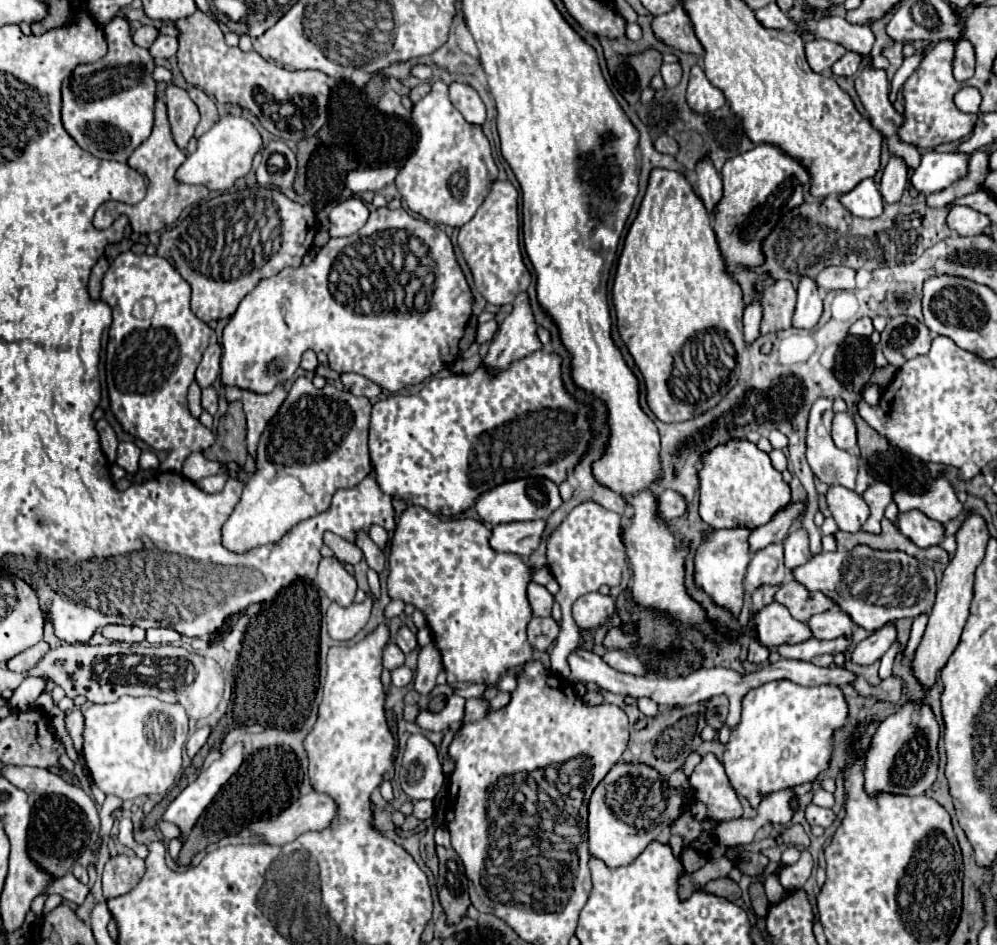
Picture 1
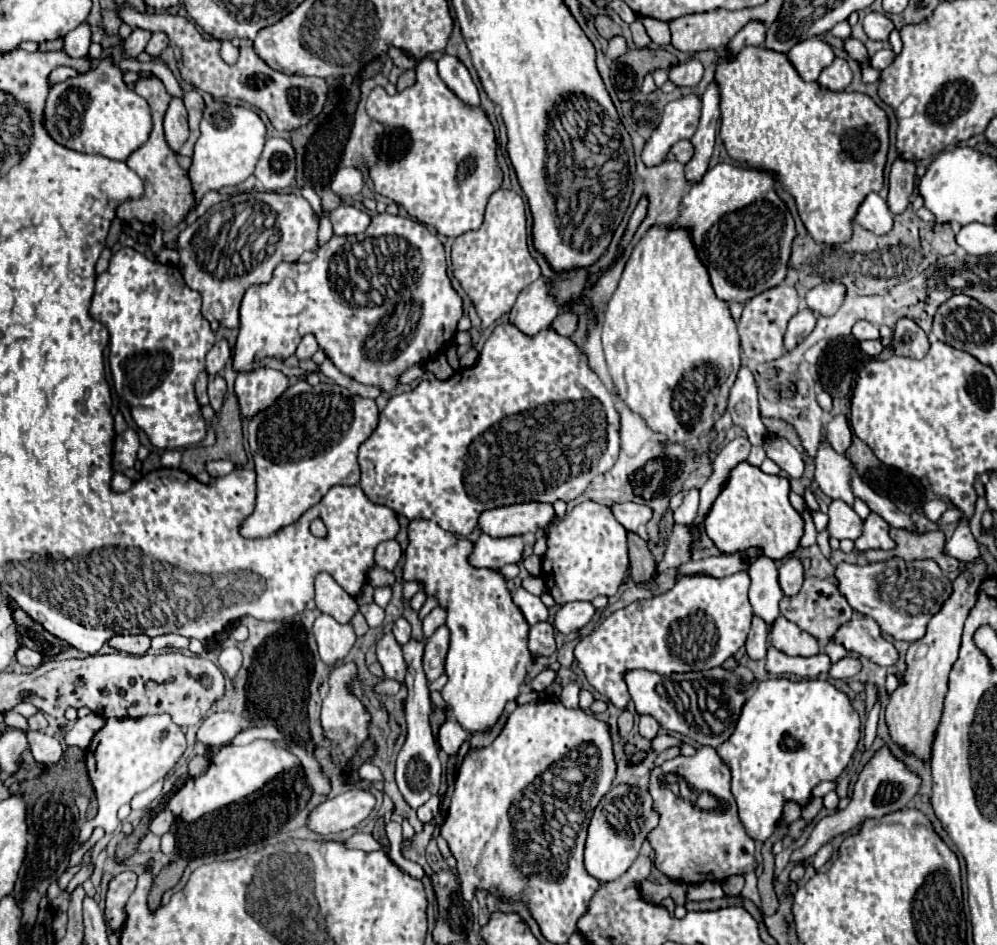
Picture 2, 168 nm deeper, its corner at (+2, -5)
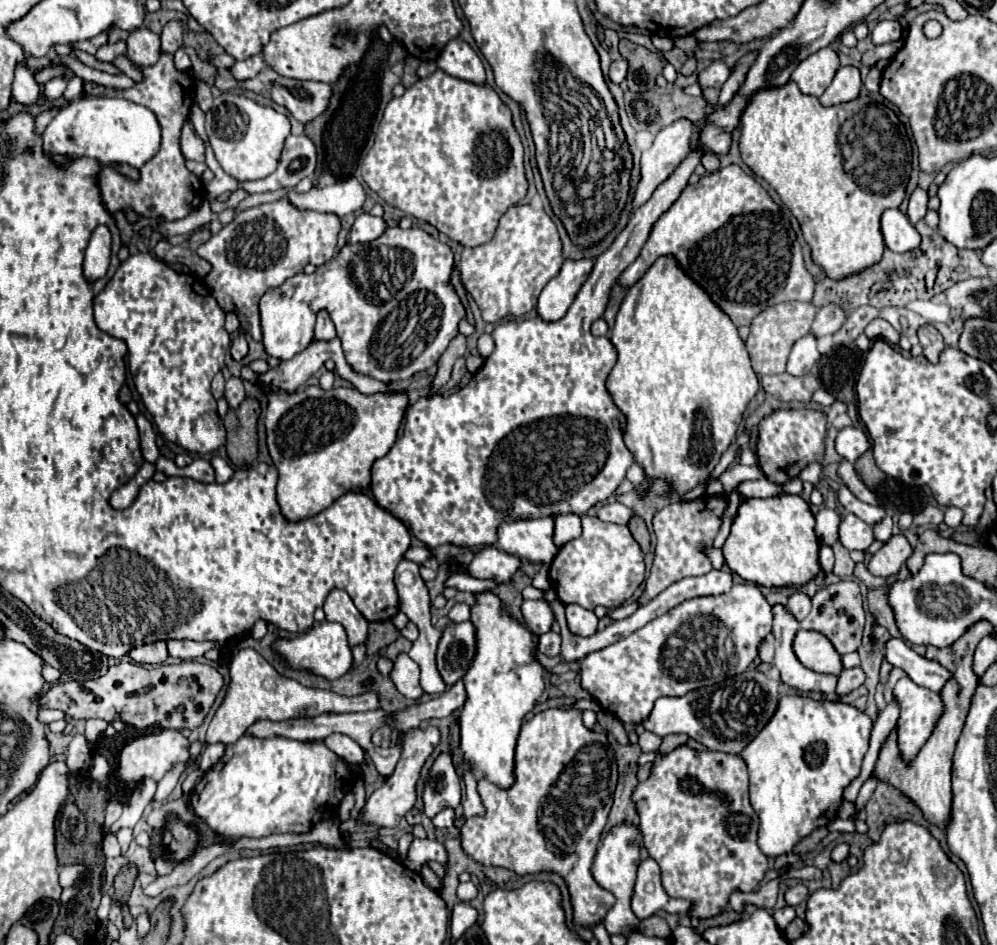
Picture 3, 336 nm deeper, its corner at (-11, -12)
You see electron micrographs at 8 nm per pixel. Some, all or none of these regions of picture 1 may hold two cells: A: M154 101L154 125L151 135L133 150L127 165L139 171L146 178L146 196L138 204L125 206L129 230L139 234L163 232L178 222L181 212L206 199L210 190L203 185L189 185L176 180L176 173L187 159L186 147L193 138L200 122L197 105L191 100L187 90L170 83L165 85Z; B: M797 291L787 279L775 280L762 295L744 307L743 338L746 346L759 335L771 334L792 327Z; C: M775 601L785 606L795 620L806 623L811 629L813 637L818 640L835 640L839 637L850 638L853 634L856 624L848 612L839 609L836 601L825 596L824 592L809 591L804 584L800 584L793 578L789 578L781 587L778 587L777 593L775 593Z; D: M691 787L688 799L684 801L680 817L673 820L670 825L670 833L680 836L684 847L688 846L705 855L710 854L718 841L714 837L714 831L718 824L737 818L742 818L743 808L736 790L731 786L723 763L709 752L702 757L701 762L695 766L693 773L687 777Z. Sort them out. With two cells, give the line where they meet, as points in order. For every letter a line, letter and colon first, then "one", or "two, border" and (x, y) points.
A: two, border (162, 93), (170, 134), (174, 142), (185, 151)
B: two, border (758, 297), (761, 306), (760, 333)
C: two, border (836, 606), (830, 610), (814, 614), (806, 623)
D: one

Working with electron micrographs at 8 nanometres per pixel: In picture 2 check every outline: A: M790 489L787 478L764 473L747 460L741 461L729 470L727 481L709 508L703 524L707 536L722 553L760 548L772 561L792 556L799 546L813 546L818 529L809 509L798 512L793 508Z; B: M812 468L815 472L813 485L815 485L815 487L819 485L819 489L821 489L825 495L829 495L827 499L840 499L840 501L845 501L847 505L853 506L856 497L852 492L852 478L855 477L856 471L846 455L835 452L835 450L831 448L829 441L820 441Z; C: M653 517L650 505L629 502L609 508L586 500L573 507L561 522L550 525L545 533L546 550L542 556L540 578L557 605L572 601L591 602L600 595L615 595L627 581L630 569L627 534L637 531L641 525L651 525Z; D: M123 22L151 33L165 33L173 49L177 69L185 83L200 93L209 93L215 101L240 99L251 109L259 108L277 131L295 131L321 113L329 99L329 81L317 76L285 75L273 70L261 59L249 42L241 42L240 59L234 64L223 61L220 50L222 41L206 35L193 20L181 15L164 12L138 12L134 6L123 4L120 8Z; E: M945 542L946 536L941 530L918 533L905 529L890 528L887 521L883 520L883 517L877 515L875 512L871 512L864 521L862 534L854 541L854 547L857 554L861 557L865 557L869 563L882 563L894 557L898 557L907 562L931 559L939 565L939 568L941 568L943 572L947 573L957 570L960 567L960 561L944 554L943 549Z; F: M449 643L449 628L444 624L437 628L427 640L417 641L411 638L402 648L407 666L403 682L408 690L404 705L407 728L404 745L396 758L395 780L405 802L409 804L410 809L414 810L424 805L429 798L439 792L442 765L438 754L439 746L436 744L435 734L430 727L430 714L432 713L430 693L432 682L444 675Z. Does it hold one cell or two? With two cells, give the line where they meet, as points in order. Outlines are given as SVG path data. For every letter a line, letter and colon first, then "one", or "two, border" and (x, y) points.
A: two, border (800, 512), (799, 514), (803, 522), (803, 533), (799, 541), (800, 545)
B: one
C: two, border (612, 508), (611, 512), (614, 518), (628, 531)
D: one
E: two, border (890, 528), (888, 533), (894, 543), (892, 548), (870, 548), (860, 550), (857, 553)
F: two, border (425, 640), (421, 664), (424, 677), (430, 685)

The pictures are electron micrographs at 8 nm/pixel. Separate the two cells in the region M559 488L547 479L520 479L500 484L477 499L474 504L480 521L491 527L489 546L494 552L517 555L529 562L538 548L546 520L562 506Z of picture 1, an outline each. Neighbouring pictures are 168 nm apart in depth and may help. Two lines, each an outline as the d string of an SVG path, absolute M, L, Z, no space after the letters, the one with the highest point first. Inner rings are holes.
M520 479L500 484L477 499L474 504L480 521L492 528L505 523L524 523L532 520L547 520L562 506L559 488L547 479Z
M545 520L505 523L492 526L489 546L494 552L517 555L529 562L538 548L546 528Z

